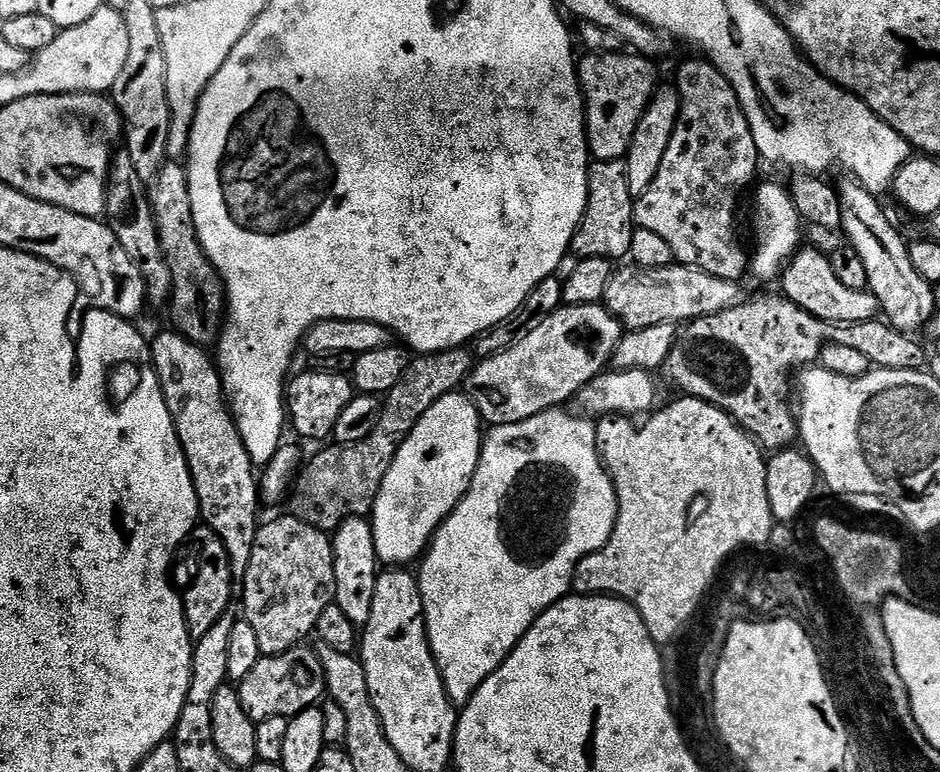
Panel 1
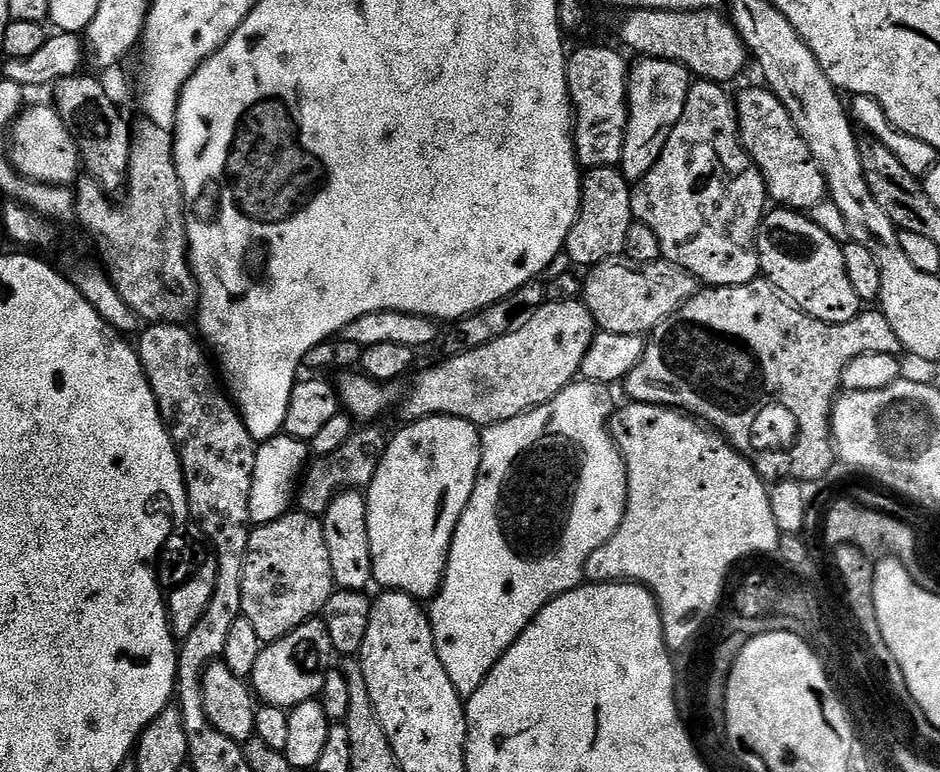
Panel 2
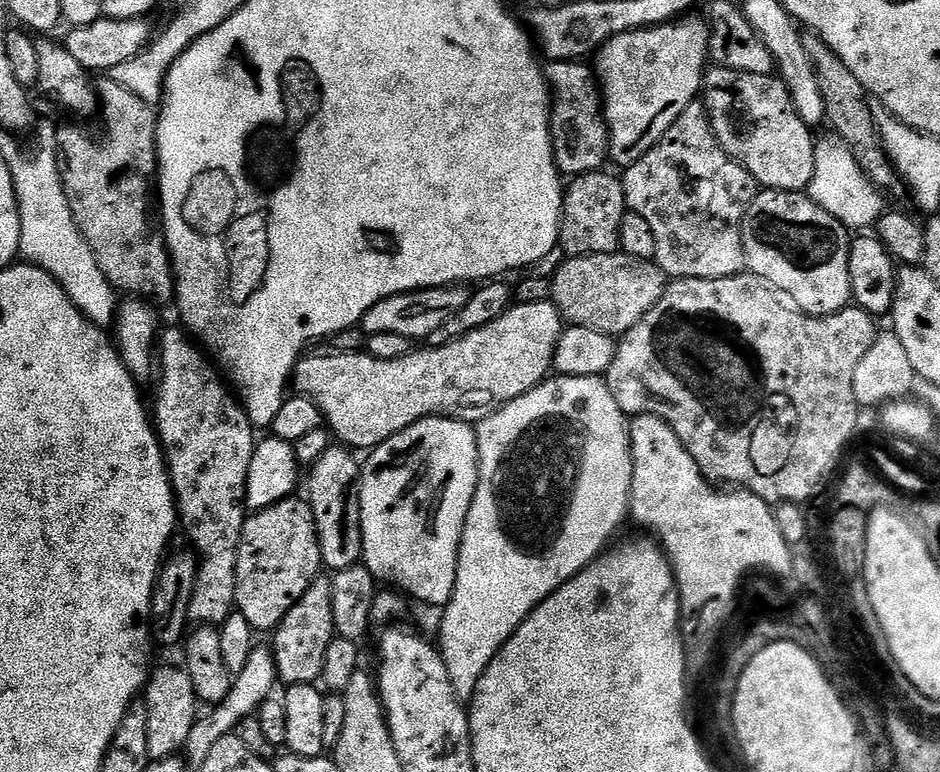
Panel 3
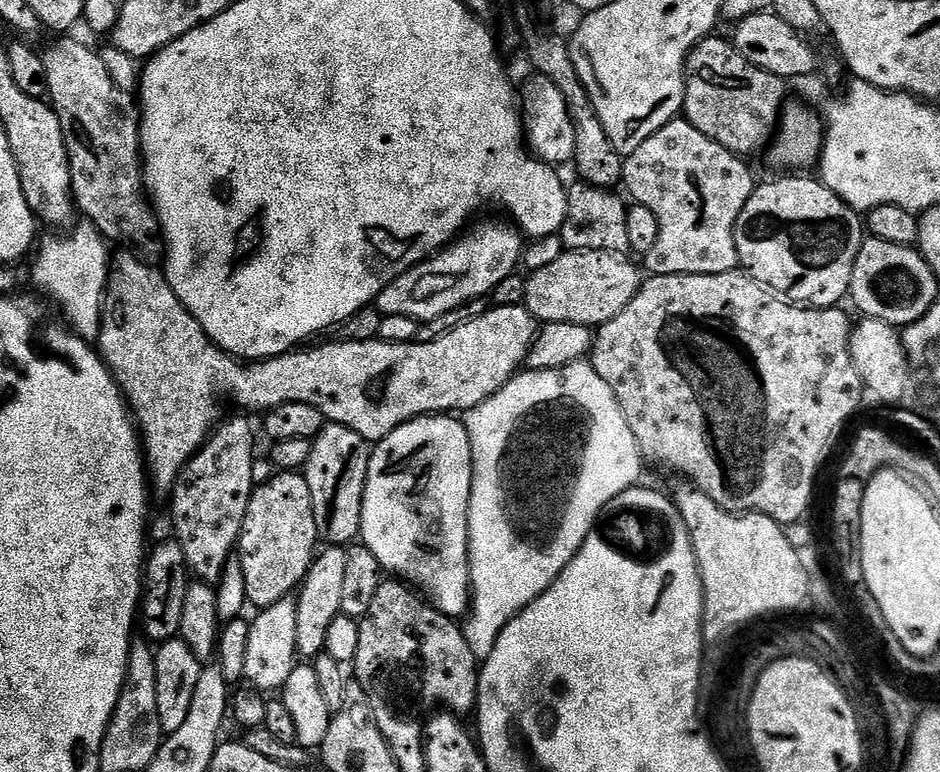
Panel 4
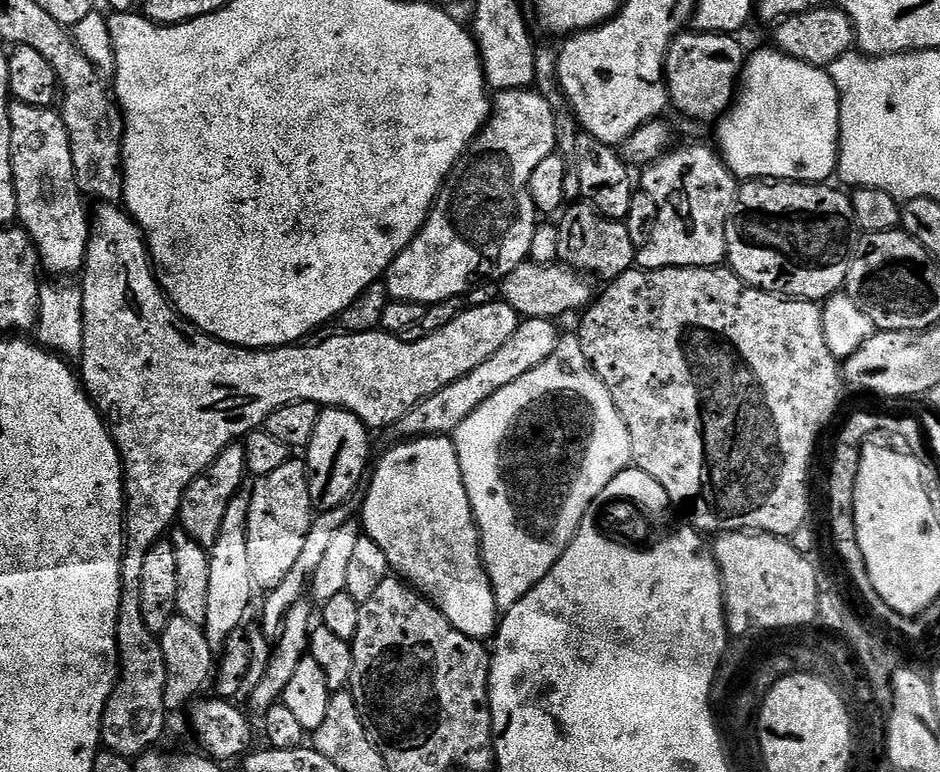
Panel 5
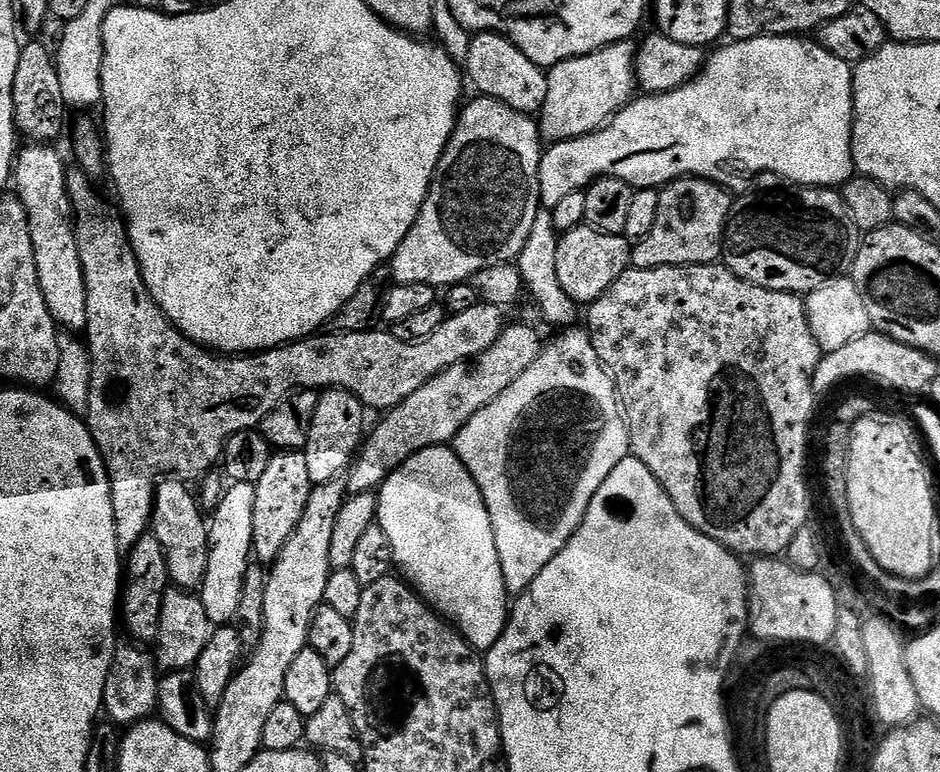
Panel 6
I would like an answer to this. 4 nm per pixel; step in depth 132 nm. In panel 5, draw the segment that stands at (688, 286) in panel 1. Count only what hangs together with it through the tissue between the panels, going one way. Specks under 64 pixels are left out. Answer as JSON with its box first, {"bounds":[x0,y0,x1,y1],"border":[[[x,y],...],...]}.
{"bounds":[499,262,594,321],"border":[[[525,262],[503,276],[499,290],[503,303],[509,304],[522,318],[555,321],[556,316],[564,316],[567,312],[579,313],[592,303],[594,291],[592,292],[587,282],[589,283],[581,273],[573,272],[571,268],[559,262]]]}

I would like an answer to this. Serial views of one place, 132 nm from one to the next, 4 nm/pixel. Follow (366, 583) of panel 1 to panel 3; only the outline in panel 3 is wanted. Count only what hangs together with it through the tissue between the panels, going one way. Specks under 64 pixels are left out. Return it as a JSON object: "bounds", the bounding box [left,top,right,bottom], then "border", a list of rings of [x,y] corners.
{"bounds":[306,446,364,573],"border":[[[333,446],[318,458],[316,464],[311,465],[312,477],[308,480],[308,493],[306,499],[312,506],[316,533],[320,543],[320,563],[329,573],[341,572],[350,566],[361,563],[364,554],[362,542],[362,514],[360,513],[360,474],[362,471],[361,461],[355,460],[353,453],[344,446]]]}

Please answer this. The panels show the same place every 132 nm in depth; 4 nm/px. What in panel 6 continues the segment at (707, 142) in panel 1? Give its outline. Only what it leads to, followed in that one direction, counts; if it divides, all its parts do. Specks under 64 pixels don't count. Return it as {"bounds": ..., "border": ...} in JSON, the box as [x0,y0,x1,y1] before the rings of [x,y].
{"bounds":[630,176,734,268],"border":[[[681,176],[678,180],[671,180],[669,184],[663,185],[659,189],[660,201],[658,202],[658,218],[654,222],[654,230],[650,230],[650,234],[646,234],[646,238],[639,241],[633,247],[632,259],[630,261],[633,268],[665,268],[666,266],[682,266],[683,264],[714,264],[721,259],[724,250],[724,228],[728,225],[728,215],[732,213],[734,203],[733,197],[730,195],[729,189],[721,188],[719,184],[715,184],[712,180],[703,180],[701,176]]]}

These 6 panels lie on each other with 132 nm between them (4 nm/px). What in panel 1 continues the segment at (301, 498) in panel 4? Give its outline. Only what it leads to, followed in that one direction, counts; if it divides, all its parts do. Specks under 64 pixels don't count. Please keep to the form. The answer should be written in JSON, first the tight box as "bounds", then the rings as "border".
{"bounds":[242,514,336,656],"border":[[[285,514],[269,524],[261,523],[256,530],[254,550],[250,554],[250,566],[246,566],[242,581],[244,587],[243,619],[254,626],[258,634],[258,646],[266,656],[277,656],[292,647],[299,645],[303,636],[311,637],[316,631],[316,623],[322,610],[336,599],[334,582],[334,554],[329,533],[318,530],[297,516]]]}

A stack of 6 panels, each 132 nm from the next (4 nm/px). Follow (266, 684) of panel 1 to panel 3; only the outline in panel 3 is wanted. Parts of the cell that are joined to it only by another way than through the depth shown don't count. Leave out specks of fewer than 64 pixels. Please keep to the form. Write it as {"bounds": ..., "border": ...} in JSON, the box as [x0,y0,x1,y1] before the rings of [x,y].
{"bounds":[270,574,336,685],"border":[[[321,574],[316,577],[315,582],[298,598],[298,602],[282,618],[282,622],[274,629],[273,638],[270,641],[272,656],[276,659],[276,674],[281,681],[285,680],[285,685],[294,684],[316,684],[322,677],[322,666],[326,662],[326,650],[330,642],[336,636],[336,627],[334,626],[334,606],[332,605],[332,581],[327,575]]]}

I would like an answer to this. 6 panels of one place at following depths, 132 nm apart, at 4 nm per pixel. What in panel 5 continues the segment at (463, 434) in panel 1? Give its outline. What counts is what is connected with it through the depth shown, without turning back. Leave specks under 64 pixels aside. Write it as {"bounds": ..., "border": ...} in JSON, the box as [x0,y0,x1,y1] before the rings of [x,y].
{"bounds":[362,436,498,642],"border":[[[422,436],[418,440],[409,440],[400,442],[395,445],[397,448],[392,448],[380,460],[380,465],[371,473],[370,479],[367,481],[368,493],[362,496],[362,528],[370,538],[374,538],[374,542],[378,542],[378,546],[382,546],[382,550],[388,559],[389,569],[399,579],[407,582],[411,587],[415,588],[424,599],[431,602],[432,605],[441,612],[451,624],[458,630],[462,630],[462,634],[466,634],[472,640],[481,642],[495,637],[498,631],[498,609],[496,599],[494,598],[494,590],[492,583],[488,577],[488,573],[484,571],[484,558],[480,554],[480,530],[476,527],[476,520],[472,516],[472,507],[470,506],[470,498],[466,494],[466,486],[462,478],[462,470],[458,462],[458,454],[456,453],[455,443],[448,436]]]}

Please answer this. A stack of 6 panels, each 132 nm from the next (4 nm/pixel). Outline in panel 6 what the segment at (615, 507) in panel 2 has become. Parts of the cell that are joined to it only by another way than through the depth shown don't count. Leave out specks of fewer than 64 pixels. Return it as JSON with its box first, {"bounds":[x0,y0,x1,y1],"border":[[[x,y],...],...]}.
{"bounds":[454,331,630,594],"border":[[[561,331],[560,337],[553,344],[545,343],[541,347],[540,356],[530,366],[530,370],[526,370],[526,374],[522,374],[522,378],[518,378],[518,382],[514,382],[502,395],[494,398],[494,402],[490,402],[490,406],[478,410],[478,414],[474,414],[474,418],[470,418],[470,422],[466,422],[466,426],[462,426],[462,430],[454,441],[456,455],[464,463],[476,485],[480,487],[480,493],[488,507],[490,522],[494,526],[494,538],[498,546],[498,558],[502,562],[502,578],[509,593],[512,594],[519,594],[527,590],[530,582],[534,582],[534,578],[538,578],[538,574],[542,574],[542,570],[546,570],[546,566],[550,566],[552,559],[564,549],[566,542],[570,542],[570,538],[584,521],[586,510],[590,506],[594,494],[598,494],[602,482],[606,482],[606,478],[610,478],[614,466],[618,466],[618,462],[622,462],[630,454],[628,425],[624,422],[624,414],[616,395],[616,384],[609,376],[607,368],[600,363],[587,331],[576,331]]]}

